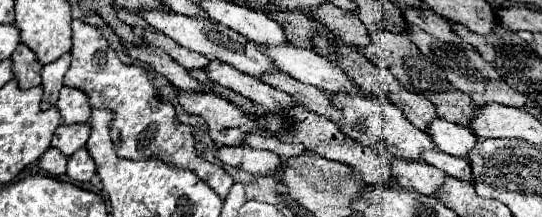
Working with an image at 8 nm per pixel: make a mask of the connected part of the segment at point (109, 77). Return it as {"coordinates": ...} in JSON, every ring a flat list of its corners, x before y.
{"coordinates":[[80,19,72,21,72,65,64,75,64,85,86,91,90,95,92,107,110,107,112,111,116,111,112,123,112,139,116,143,116,153,120,157,162,157,174,165,194,171,222,199,228,195,234,181,220,165,208,163,196,153,194,127,176,123,174,105,160,97,160,89,154,85,154,79,148,75,146,68,122,63,100,27,88,25]]}

